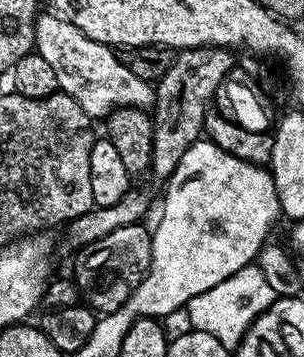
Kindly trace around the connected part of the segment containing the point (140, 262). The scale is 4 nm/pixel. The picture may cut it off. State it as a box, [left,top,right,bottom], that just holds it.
[74,222,152,315]

